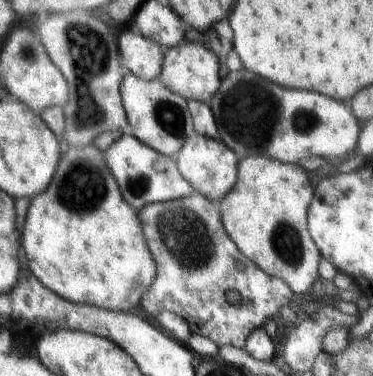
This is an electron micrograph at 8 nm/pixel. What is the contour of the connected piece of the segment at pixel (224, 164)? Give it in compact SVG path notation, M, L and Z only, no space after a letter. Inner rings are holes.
M193 132L183 142L183 146L175 159L179 172L193 186L194 190L216 203L223 199L237 182L239 172L238 155L221 140L216 141L205 135Z

